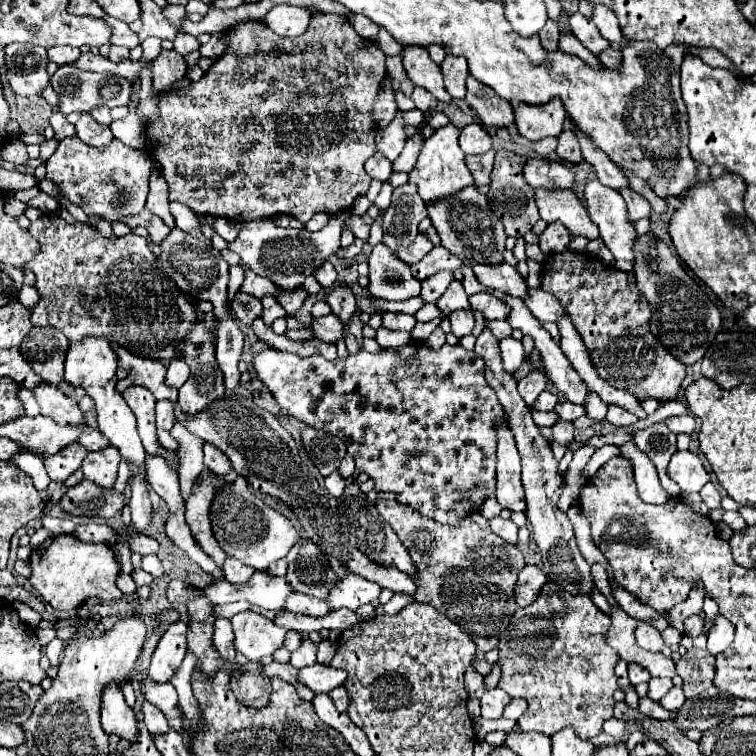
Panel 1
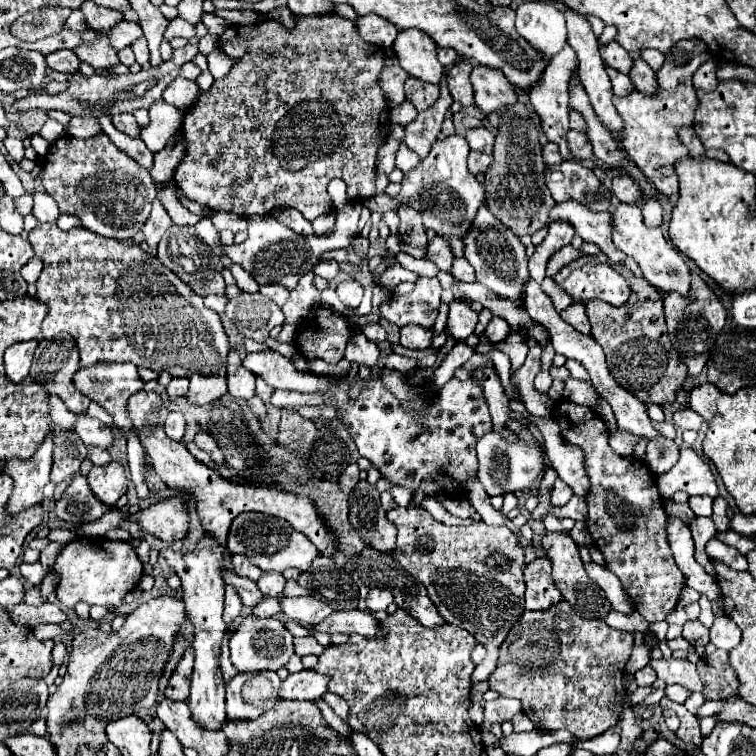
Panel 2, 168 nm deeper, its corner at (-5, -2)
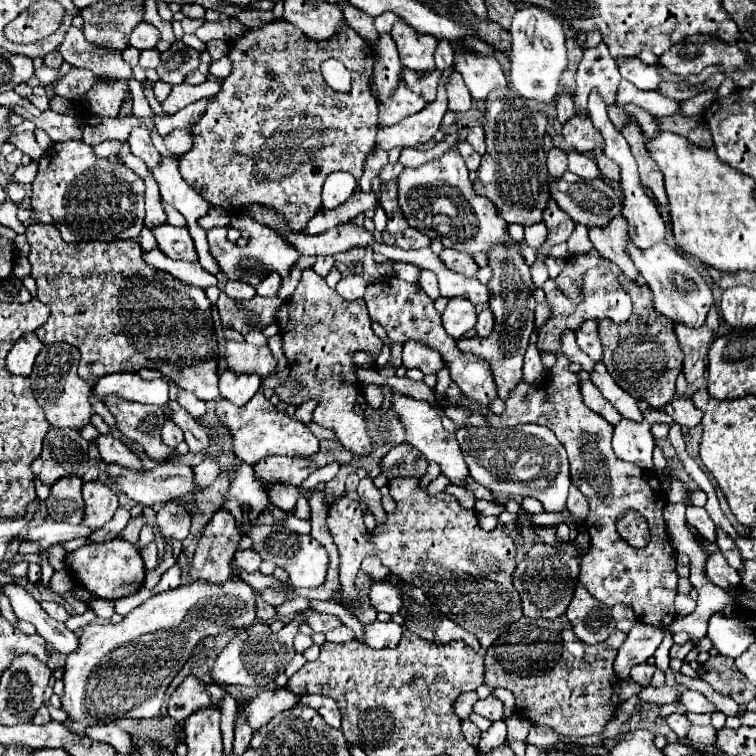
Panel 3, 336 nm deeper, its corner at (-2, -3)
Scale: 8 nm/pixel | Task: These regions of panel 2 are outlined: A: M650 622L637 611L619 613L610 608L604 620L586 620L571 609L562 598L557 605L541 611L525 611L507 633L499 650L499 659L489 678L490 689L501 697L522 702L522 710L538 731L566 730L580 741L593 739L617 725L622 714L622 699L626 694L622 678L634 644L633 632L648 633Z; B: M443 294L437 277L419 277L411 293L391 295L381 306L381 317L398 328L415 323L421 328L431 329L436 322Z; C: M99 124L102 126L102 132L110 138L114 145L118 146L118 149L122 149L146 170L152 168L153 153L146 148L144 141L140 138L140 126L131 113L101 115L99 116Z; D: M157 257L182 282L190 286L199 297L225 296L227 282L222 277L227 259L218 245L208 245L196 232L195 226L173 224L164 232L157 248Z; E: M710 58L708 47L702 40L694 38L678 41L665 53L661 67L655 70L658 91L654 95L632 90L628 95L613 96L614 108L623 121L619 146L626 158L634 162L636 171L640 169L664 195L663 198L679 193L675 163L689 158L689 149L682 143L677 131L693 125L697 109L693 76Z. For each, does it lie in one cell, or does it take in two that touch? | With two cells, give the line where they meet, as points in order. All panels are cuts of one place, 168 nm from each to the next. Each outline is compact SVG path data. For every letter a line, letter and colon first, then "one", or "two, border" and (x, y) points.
A: two, border (603, 621), (609, 626), (631, 633)
B: one
C: two, border (111, 116), (110, 120), (116, 128), (127, 135), (138, 136)
D: one
E: one

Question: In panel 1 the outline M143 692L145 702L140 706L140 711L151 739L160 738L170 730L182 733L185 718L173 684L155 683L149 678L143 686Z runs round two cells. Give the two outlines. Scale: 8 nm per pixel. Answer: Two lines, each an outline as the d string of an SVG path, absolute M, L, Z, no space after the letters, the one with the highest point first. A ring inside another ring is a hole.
M147 679L143 686L144 699L157 707L158 711L165 716L166 723L170 730L182 733L184 726L184 715L182 715L180 704L178 704L178 694L173 684L155 683L152 679Z
M147 700L142 704L140 706L140 711L143 715L142 721L145 723L146 731L149 732L151 739L154 740L166 735L170 728L169 724L166 723L165 716L152 703L148 703Z

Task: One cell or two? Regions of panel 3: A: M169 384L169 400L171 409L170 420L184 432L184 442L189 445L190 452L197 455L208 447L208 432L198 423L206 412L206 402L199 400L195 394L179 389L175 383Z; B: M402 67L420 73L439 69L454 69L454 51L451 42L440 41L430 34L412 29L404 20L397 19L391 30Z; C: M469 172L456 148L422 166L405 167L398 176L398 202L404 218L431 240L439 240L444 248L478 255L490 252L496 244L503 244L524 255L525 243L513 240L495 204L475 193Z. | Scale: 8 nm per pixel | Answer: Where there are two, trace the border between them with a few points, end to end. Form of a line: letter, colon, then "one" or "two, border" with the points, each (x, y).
A: two, border (179, 389), (176, 400), (197, 421)
B: two, border (439, 40), (433, 52), (433, 61), (436, 68)
C: one

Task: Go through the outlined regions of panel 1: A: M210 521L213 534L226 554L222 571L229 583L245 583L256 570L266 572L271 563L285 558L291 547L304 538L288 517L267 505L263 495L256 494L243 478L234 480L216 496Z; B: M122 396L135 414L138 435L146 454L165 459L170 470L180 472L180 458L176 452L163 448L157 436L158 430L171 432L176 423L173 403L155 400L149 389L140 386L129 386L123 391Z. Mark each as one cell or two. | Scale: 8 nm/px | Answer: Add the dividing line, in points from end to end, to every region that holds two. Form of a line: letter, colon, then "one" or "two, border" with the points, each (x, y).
A: two, border (226, 556), (233, 556), (255, 570)
B: two, border (156, 400), (155, 426), (158, 429)

